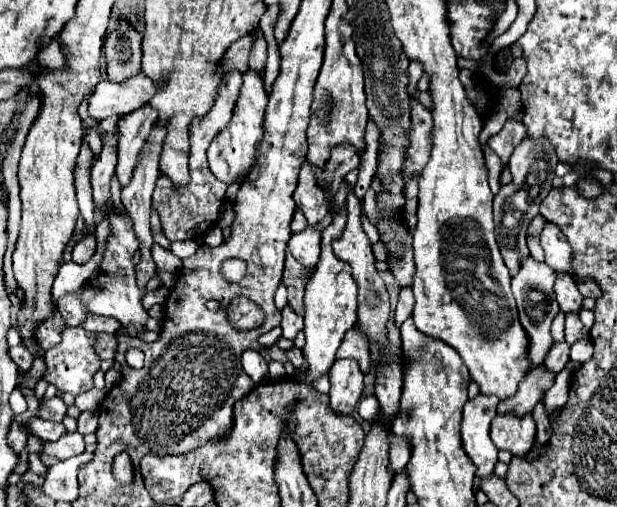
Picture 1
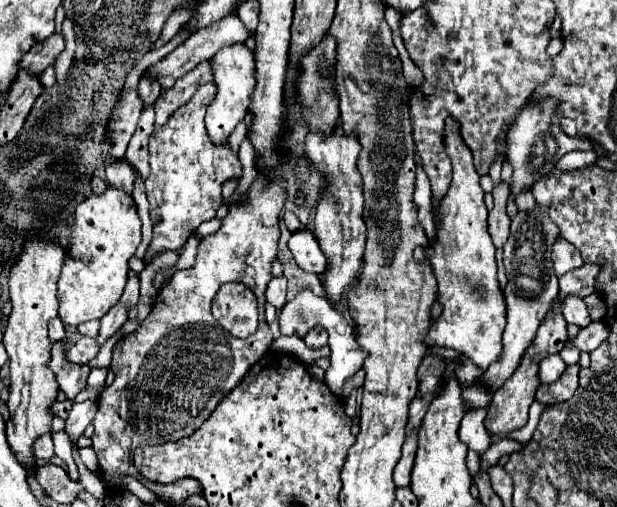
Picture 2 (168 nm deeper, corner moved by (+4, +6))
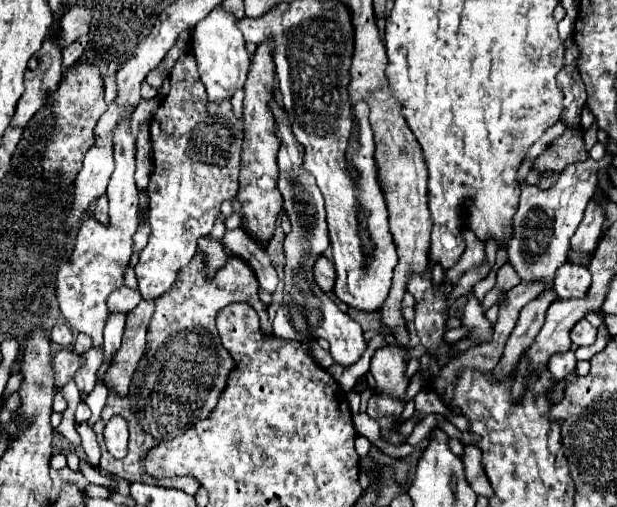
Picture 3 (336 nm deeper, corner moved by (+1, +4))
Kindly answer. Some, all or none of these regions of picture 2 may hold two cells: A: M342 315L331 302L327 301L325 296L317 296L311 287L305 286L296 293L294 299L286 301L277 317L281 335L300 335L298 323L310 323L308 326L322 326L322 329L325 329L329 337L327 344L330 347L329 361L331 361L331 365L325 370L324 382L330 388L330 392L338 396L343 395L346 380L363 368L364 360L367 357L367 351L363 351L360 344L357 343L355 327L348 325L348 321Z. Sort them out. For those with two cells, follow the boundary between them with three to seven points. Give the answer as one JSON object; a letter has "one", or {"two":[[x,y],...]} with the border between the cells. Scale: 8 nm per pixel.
{"A":"one"}

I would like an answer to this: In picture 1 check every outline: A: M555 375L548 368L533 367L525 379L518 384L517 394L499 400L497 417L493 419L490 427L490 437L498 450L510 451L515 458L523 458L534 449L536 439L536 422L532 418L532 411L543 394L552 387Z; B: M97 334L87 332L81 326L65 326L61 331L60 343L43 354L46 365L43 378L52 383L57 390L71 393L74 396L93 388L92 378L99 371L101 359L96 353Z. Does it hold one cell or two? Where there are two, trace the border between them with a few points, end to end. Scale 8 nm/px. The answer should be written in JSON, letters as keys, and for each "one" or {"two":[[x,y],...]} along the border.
{"A":{"two":[[531,414],[527,413],[521,416],[510,413],[497,415]]},"B":"one"}

